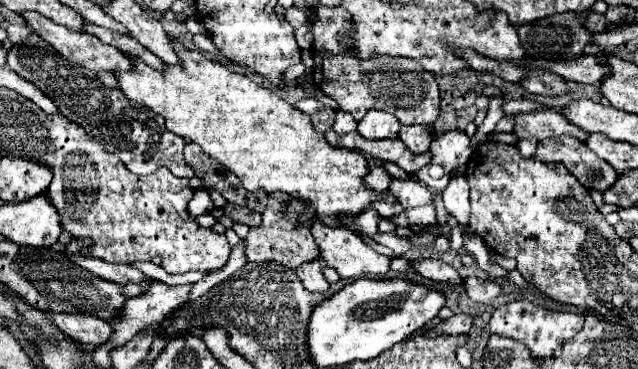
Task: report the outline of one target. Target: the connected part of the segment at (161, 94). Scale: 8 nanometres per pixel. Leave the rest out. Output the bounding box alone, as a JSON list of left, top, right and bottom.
[115,40,399,228]

